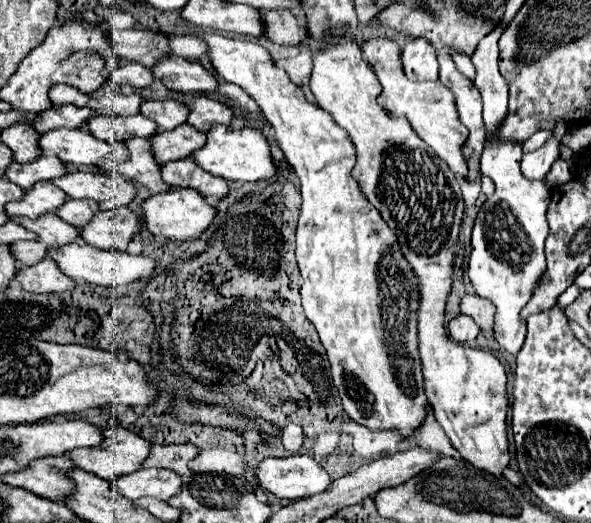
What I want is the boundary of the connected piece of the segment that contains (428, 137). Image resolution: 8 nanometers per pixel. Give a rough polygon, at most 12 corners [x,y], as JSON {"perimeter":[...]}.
{"perimeter":[[361,44],[383,92],[377,104],[405,116],[457,176],[467,174],[467,128],[439,80],[403,76],[399,46]]}

